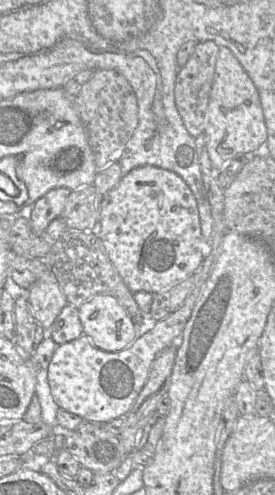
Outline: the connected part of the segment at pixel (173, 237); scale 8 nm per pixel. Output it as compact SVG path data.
M144 165L123 175L111 191L106 207L99 214L95 230L108 258L126 286L134 293L158 293L191 276L203 261L202 233L196 199L186 182L175 172Z

